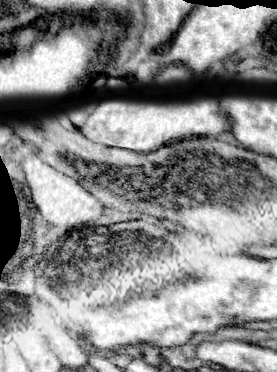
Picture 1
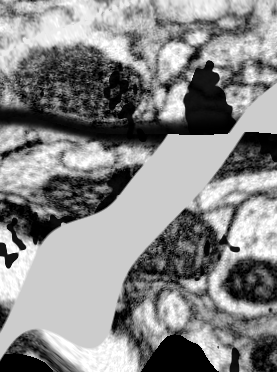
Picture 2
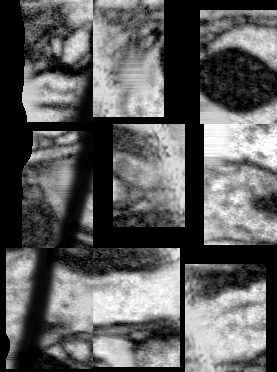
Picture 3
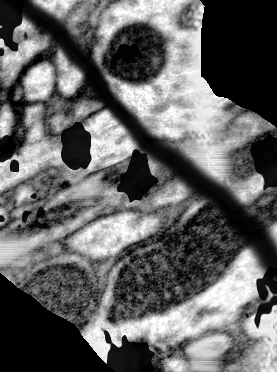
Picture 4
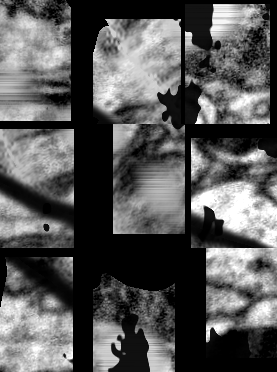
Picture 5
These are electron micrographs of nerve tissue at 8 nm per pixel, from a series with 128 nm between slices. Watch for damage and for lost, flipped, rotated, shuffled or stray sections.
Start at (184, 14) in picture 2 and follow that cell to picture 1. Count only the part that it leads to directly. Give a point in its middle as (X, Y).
(230, 355)

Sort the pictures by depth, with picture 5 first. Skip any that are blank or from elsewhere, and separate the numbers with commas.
5, 3, 4, 1, 2

